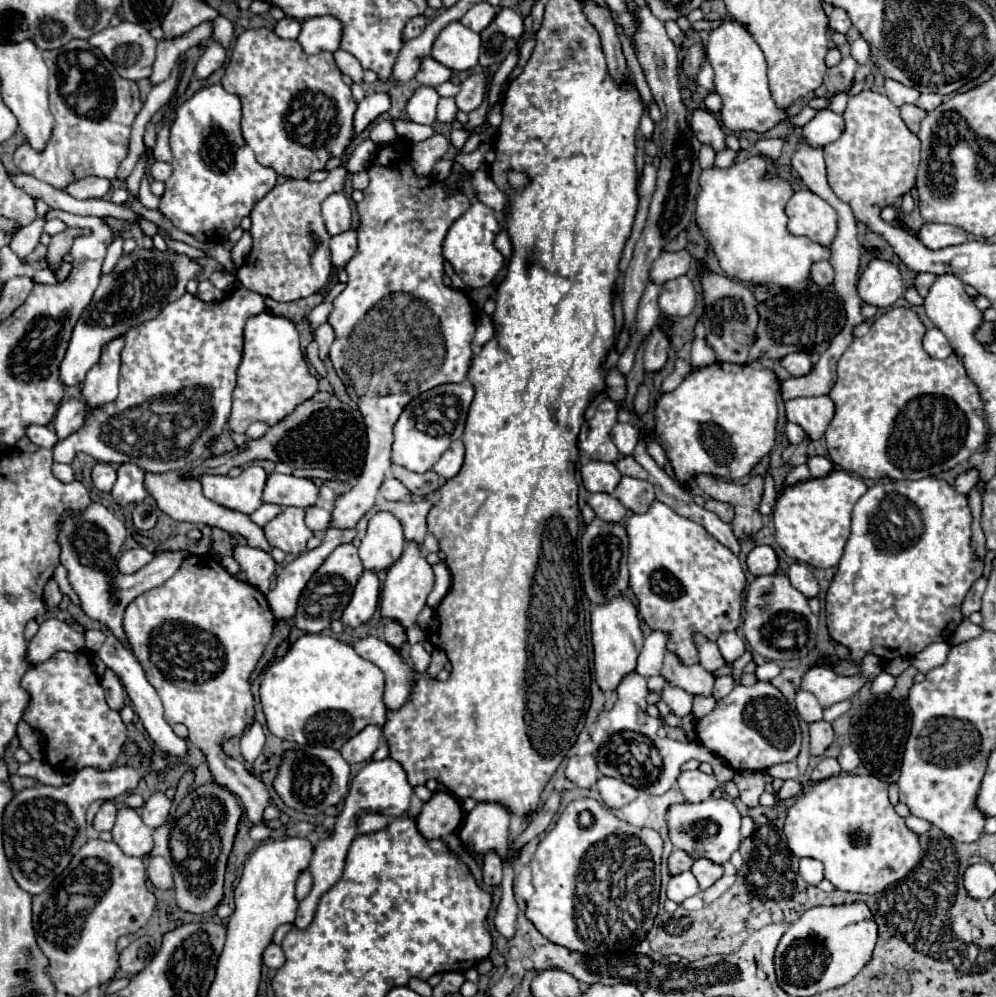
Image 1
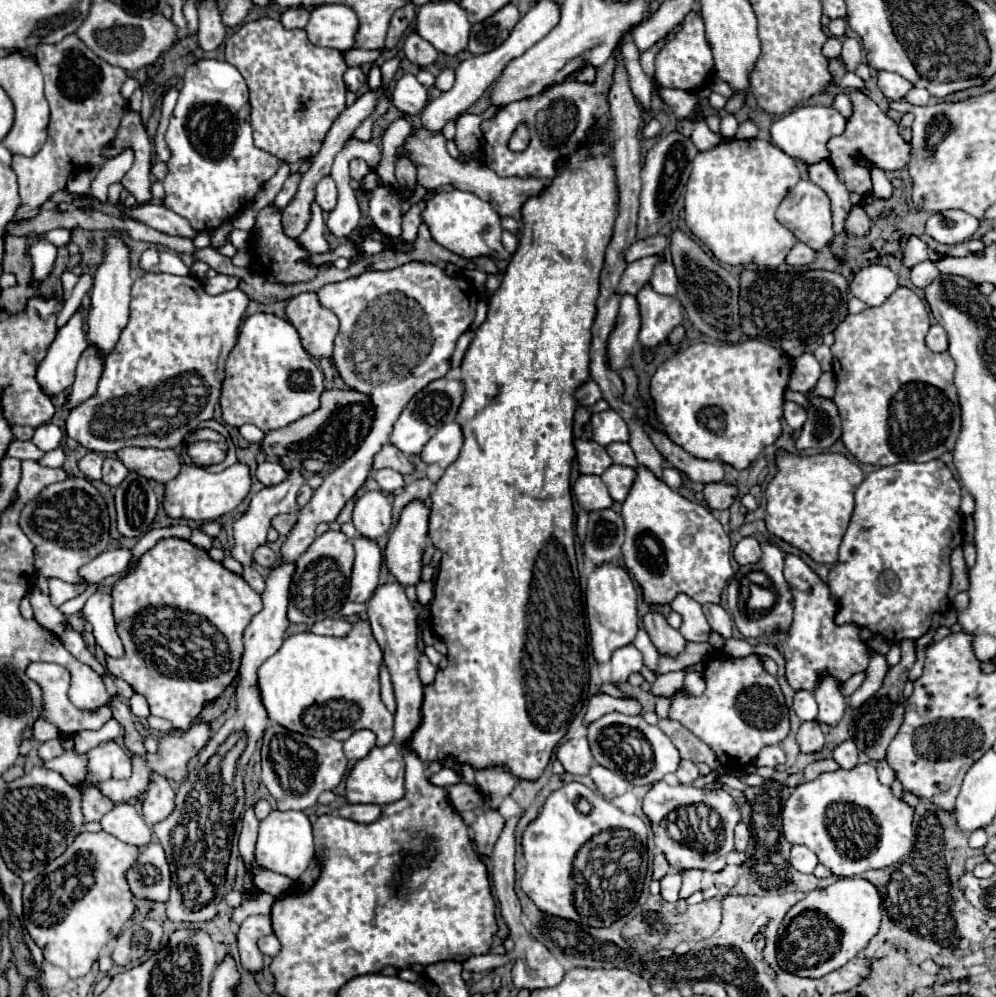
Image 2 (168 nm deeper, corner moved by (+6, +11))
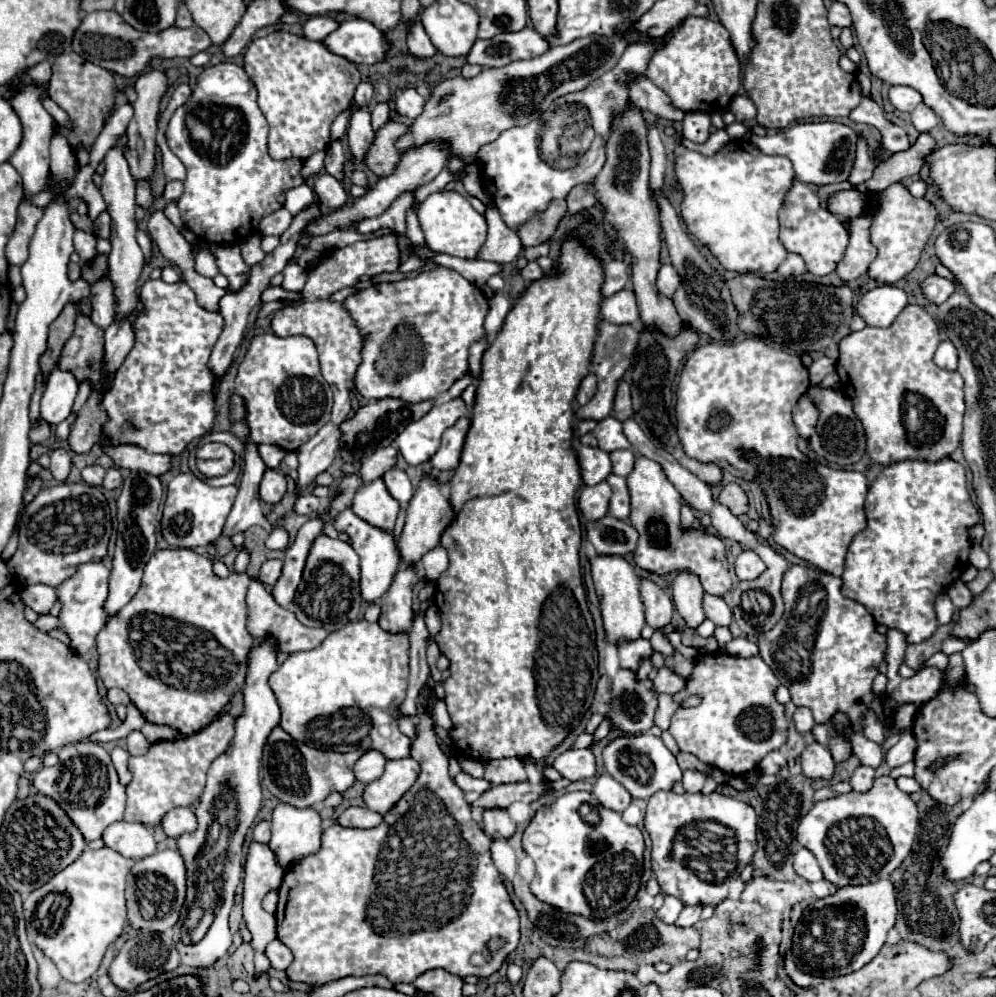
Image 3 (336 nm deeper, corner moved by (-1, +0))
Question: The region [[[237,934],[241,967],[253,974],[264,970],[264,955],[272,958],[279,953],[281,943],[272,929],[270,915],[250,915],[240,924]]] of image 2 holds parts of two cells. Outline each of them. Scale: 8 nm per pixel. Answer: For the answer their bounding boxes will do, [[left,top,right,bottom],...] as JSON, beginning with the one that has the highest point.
[[237,915,274,974],[258,934,281,958]]

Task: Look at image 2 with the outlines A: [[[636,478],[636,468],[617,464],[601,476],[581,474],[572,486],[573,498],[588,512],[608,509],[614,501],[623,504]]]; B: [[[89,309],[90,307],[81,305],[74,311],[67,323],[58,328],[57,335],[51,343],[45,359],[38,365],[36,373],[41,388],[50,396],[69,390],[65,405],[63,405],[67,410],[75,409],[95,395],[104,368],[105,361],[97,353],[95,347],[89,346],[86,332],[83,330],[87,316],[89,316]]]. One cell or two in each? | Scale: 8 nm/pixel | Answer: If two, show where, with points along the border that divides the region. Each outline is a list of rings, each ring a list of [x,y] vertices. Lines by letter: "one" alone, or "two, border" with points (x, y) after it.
A: two, border (601, 476), (600, 479), (607, 487), (608, 494), (614, 500)
B: two, border (88, 345), (82, 351), (77, 361), (75, 375), (69, 389)

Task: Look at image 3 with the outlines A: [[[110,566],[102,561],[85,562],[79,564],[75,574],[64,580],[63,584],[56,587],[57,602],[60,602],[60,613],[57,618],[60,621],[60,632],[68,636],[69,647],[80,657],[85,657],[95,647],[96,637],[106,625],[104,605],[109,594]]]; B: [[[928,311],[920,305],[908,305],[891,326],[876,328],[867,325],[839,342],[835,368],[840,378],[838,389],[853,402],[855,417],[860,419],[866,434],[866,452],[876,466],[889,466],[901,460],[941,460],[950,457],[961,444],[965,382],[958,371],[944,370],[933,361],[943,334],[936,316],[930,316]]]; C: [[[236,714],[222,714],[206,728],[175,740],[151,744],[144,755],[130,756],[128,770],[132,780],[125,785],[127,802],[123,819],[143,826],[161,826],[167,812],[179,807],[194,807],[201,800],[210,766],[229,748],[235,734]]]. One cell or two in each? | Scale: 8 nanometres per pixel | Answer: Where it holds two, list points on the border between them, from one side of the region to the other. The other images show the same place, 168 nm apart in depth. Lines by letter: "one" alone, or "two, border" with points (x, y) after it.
A: one
B: one
C: one

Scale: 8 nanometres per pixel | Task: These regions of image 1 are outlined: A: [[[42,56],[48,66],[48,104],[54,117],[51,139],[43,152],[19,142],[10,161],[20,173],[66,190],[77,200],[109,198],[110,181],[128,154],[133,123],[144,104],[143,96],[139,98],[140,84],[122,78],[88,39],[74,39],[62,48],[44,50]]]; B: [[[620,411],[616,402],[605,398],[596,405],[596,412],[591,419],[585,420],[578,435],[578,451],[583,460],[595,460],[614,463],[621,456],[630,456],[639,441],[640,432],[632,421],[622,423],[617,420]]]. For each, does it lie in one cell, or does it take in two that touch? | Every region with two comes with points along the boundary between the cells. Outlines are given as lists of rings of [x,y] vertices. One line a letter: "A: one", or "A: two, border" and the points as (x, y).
A: two, border (110, 180), (99, 175), (87, 175), (71, 183), (66, 189)
B: two, border (618, 421), (610, 430), (609, 435), (621, 455)

